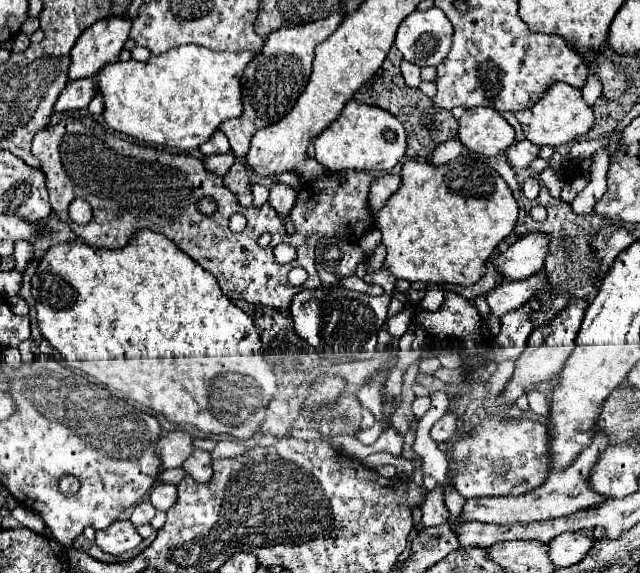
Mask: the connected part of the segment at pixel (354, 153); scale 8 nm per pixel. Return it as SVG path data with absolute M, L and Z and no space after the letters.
M350 100L340 118L322 130L314 138L316 160L330 172L340 170L366 170L366 172L388 172L392 170L406 152L406 130L400 120L376 106Z

